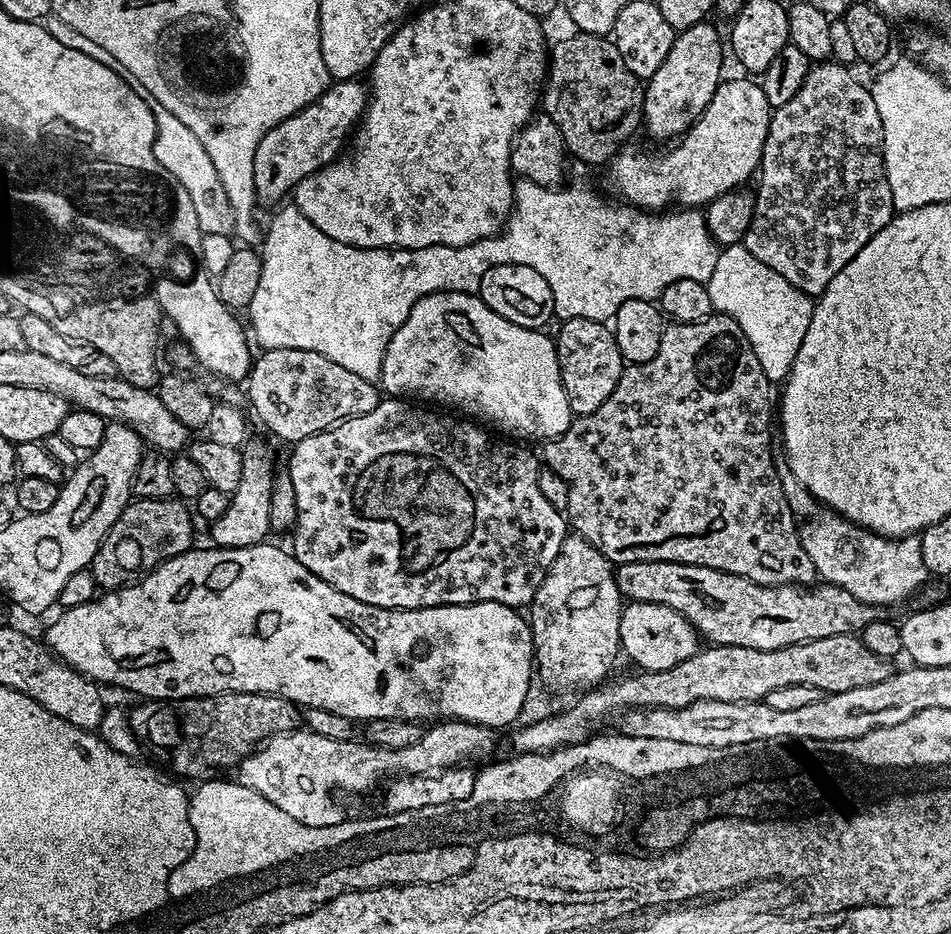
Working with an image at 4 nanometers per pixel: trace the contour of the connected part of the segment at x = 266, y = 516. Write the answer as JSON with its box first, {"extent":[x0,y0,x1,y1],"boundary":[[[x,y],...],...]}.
{"extent":[211,439,278,548],"boundary":[[[249,439],[242,448],[242,479],[238,481],[238,490],[231,492],[232,501],[226,510],[226,514],[222,514],[222,518],[211,521],[213,545],[221,548],[245,548],[246,546],[254,546],[261,543],[265,539],[264,535],[270,532],[270,498],[272,497],[272,483],[276,477],[278,465],[272,457],[272,448],[264,440]]]}

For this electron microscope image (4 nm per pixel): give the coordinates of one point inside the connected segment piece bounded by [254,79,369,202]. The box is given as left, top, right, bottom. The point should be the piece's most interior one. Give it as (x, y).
(310, 139)

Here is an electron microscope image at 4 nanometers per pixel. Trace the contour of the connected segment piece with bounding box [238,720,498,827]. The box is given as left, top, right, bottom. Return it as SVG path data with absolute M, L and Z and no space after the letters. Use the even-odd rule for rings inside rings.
M437 721L425 729L421 741L405 753L379 748L356 738L339 741L311 730L295 730L270 737L241 760L238 780L305 826L334 826L346 819L343 806L332 797L332 792L339 788L344 792L368 792L375 784L383 785L389 778L401 775L405 771L404 759L408 759L406 772L409 776L432 775L442 769L470 764L495 750L496 736L497 731L484 724Z

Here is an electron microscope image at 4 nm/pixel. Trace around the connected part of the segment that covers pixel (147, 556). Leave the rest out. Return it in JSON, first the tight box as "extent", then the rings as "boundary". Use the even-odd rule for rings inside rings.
{"extent":[90,498,194,590],"boundary":[[[179,498],[133,499],[122,510],[122,514],[94,554],[90,567],[97,585],[104,590],[123,588],[124,585],[151,572],[165,560],[189,551],[194,544],[192,520],[194,521],[194,516],[189,505]]]}

